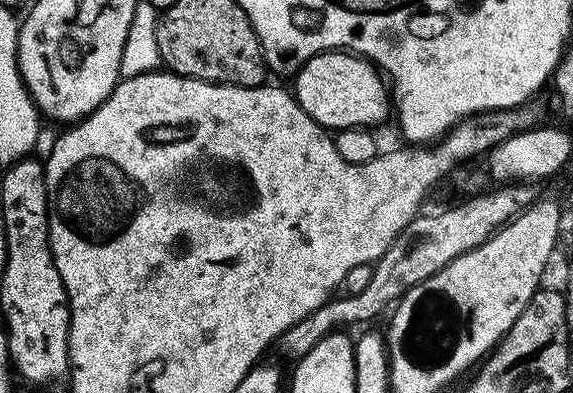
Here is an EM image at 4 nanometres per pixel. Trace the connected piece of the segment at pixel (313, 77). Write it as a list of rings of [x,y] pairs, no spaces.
[[[324,51],[310,57],[294,74],[293,96],[317,124],[328,131],[376,127],[389,117],[389,89],[381,73],[365,57],[346,51]]]

